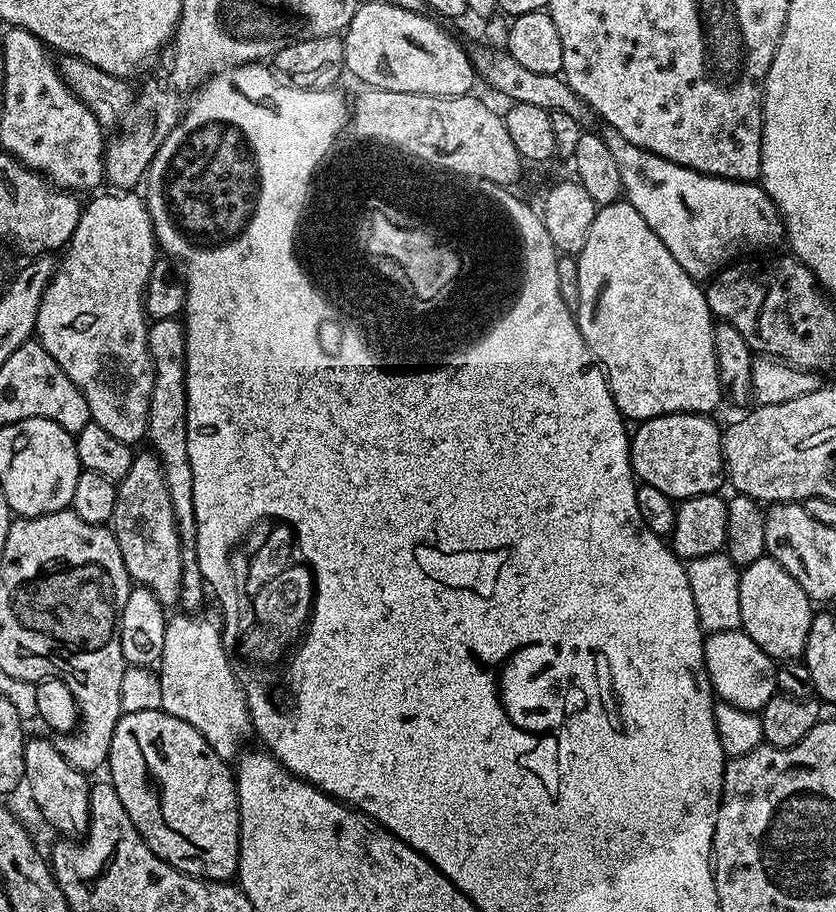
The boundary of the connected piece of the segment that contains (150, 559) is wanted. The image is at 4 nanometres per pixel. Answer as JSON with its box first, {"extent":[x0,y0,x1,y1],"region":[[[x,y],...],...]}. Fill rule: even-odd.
{"extent":[110,450,182,605],"region":[[[145,450],[141,456],[140,453],[133,455],[126,478],[116,484],[116,501],[110,527],[116,536],[118,550],[122,550],[122,562],[126,562],[129,581],[150,589],[161,604],[175,605],[180,599],[182,550],[174,506],[170,502],[168,480],[155,452]]]}

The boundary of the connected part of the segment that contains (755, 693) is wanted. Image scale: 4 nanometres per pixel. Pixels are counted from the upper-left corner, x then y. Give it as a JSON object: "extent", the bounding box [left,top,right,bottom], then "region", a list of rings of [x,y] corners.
{"extent":[704,630,777,713],"region":[[[726,630],[725,632],[713,632],[705,635],[704,661],[706,662],[708,677],[712,683],[713,693],[725,705],[741,708],[747,712],[759,713],[760,709],[766,706],[766,702],[770,702],[770,698],[777,695],[776,664],[771,656],[767,656],[760,649],[758,642],[754,642],[754,638],[750,638],[742,630]]]}

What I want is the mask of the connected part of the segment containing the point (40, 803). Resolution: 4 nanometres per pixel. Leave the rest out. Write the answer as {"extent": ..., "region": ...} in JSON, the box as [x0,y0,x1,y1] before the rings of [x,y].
{"extent":[24,739,90,838],"region":[[[51,739],[24,741],[24,784],[32,795],[38,811],[44,815],[44,820],[60,832],[64,838],[80,838],[88,831],[90,822],[90,780],[83,772],[79,772],[56,747]]]}

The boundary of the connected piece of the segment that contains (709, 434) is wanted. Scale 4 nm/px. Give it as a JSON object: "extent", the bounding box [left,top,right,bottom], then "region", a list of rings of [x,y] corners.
{"extent":[630,412,726,500],"region":[[[675,412],[665,416],[655,416],[649,420],[639,421],[630,436],[630,455],[632,470],[640,484],[654,486],[654,490],[662,490],[671,500],[689,500],[692,496],[710,496],[725,487],[726,473],[724,470],[724,455],[722,454],[721,425],[712,421],[711,415],[702,412]]]}

